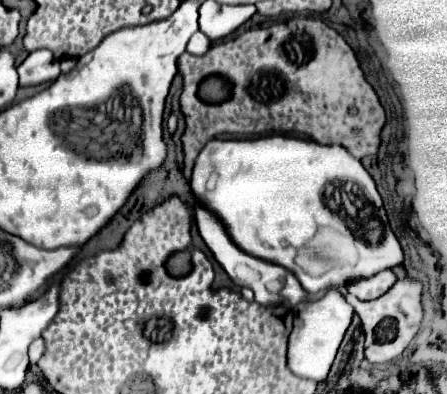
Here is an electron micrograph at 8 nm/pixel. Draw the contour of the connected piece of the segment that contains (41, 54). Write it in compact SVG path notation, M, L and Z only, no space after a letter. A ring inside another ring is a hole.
M35 50L23 60L17 72L19 86L37 86L43 82L53 82L61 74L60 61L55 60L49 50Z

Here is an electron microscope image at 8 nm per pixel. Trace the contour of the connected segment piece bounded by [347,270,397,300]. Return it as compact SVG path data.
M385 270L367 280L349 284L347 290L349 290L349 294L357 296L359 300L375 300L375 298L383 296L395 282L397 282L397 276L393 274L393 270Z

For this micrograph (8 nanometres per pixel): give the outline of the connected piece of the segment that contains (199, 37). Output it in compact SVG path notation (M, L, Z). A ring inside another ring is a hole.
M197 32L197 34L189 40L189 44L187 44L187 52L189 52L189 54L195 54L195 56L201 56L201 54L205 54L205 52L209 50L209 46L211 46L209 38L207 38L205 34Z

